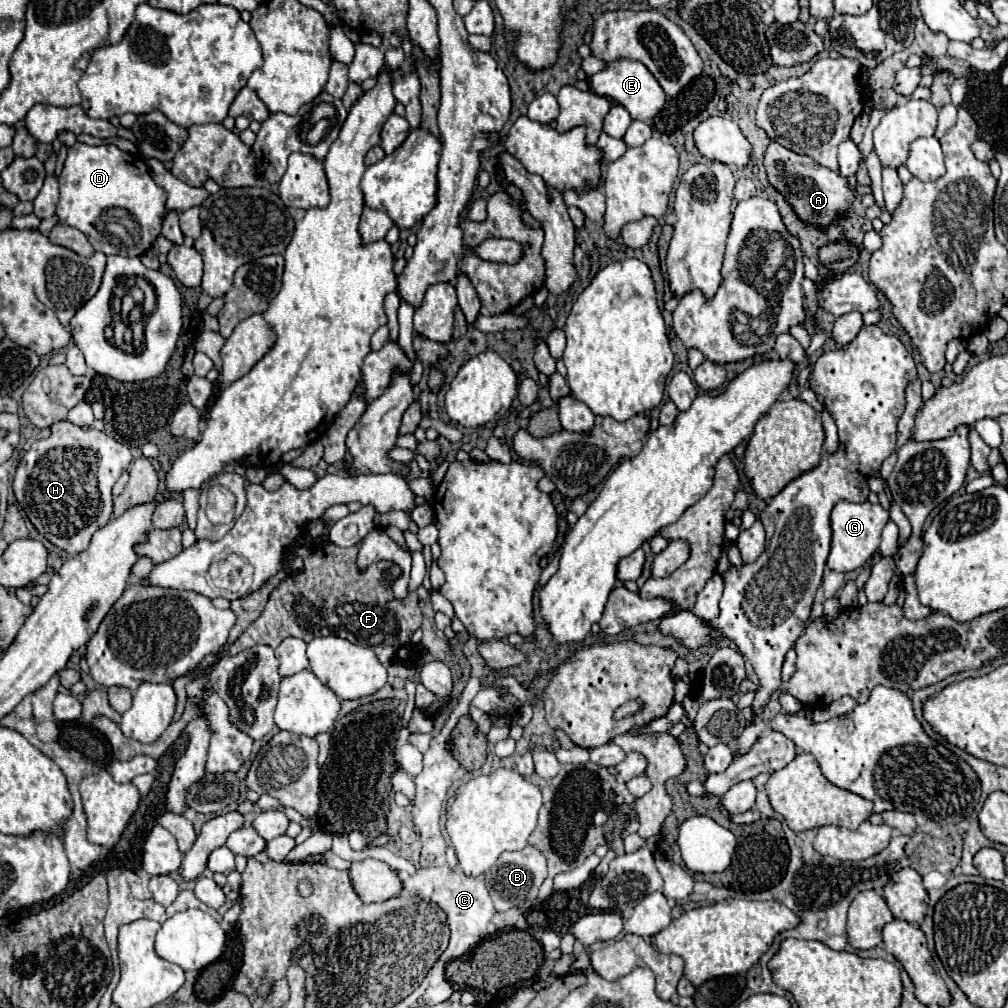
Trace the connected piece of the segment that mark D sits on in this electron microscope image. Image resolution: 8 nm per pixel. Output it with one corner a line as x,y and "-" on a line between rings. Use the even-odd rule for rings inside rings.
76,142
72,148
68,148
68,158
60,174
60,202
56,208
56,216
60,218
60,224
74,226
84,232
94,250
100,250
106,256
140,256
160,234
164,200
166,192
152,180
142,156
122,152
116,146
88,146
82,142

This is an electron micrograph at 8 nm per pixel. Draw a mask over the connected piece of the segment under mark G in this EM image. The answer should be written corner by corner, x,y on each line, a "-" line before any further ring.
838,502
832,510
830,520
832,520
832,550
828,556
828,568
836,572
852,572
870,564
872,558
878,554
882,538
880,534
882,528
888,524
890,516
888,510
882,508
882,504

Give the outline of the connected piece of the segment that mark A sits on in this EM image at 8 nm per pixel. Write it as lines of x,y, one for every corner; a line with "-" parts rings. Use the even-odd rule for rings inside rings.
770,142
766,154
764,154
764,166
768,172
770,184
780,190
786,200
792,204
800,220
814,222
820,226
828,226
834,222
836,214
850,208
850,202
856,194
864,194
866,188
860,188
860,192
850,190
848,180
844,180
838,172
832,172
820,164
816,164
810,156
798,156
796,152
790,152
788,148

